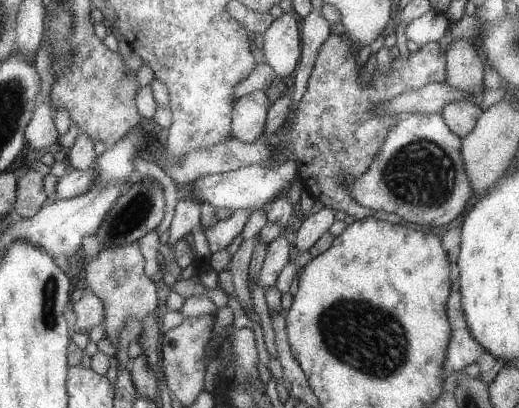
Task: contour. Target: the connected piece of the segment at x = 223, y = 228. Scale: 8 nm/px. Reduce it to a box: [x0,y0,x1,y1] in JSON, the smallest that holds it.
[203,208,252,253]

